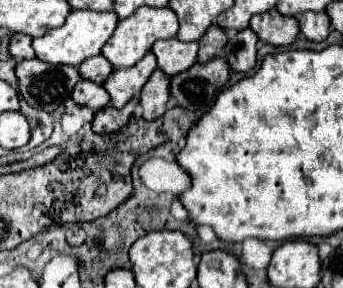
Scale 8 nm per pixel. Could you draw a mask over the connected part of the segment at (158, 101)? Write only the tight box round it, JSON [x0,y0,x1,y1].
[141,68,171,120]

